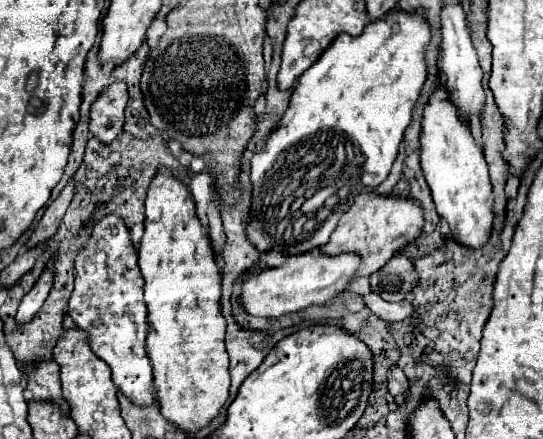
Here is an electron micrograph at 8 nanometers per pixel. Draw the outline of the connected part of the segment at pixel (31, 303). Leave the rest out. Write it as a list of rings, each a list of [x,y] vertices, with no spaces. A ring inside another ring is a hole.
[[[49,265],[49,269],[45,269],[45,273],[39,277],[37,285],[23,297],[19,311],[17,311],[17,323],[23,325],[25,321],[31,321],[33,315],[41,309],[43,301],[47,299],[47,293],[51,289],[53,283],[53,265]]]

